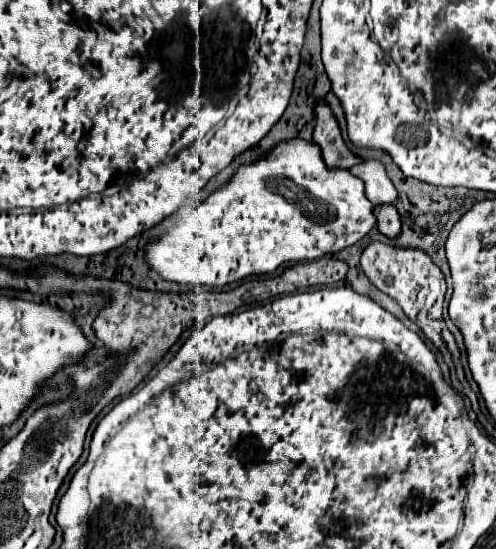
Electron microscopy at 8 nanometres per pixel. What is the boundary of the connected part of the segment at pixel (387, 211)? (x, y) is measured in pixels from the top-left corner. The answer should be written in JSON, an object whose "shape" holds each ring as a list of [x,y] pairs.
{"shape":[[[376,205],[374,215],[378,219],[378,229],[384,235],[396,237],[400,233],[400,215],[394,205]]]}

